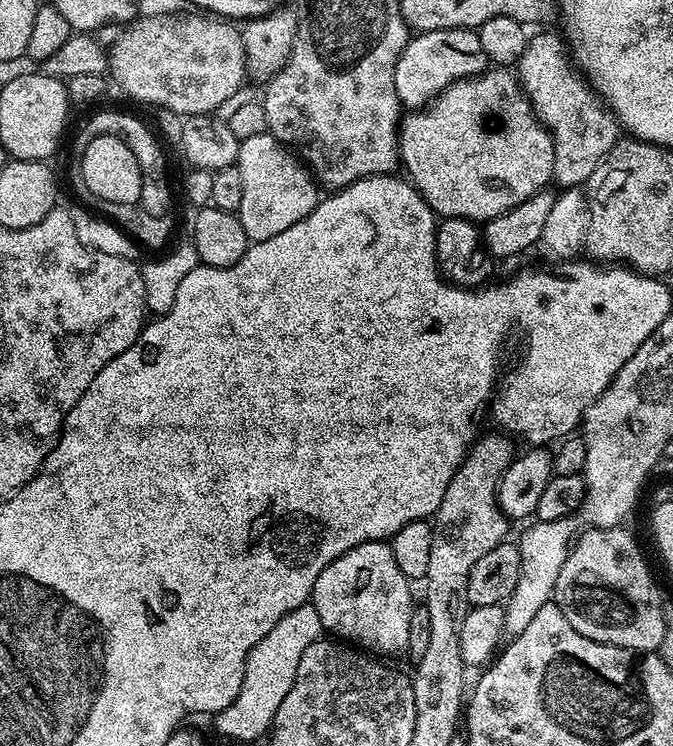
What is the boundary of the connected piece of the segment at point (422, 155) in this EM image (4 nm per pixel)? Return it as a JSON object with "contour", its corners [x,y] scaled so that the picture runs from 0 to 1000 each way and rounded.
{"contour":[[[731,88],[715,97],[712,102],[695,102],[691,107],[678,107],[629,147],[608,149],[594,164],[594,218],[599,229],[606,229],[605,240],[623,255],[624,263],[639,275],[649,291],[673,290],[709,298],[724,298],[740,292],[764,282],[776,271],[782,271],[796,257],[810,256],[822,245],[826,228],[820,181],[808,170],[808,165],[796,157],[790,138],[786,137],[783,126],[774,118],[765,95],[749,88]]]}

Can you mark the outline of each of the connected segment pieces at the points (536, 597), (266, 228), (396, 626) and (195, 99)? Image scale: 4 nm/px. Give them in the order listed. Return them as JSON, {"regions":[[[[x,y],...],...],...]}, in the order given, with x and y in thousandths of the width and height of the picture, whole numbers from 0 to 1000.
{"regions":[[[[848,692],[823,700],[796,697],[786,701],[786,708],[770,721],[773,763],[768,767],[768,784],[749,815],[750,854],[765,855],[771,847],[782,845],[782,839],[793,834],[793,823],[799,823],[799,818],[805,818],[805,812],[811,812],[822,803],[829,769],[835,769],[835,759],[847,739],[847,727],[854,725],[859,717],[856,700]]],[[[403,177],[358,188],[348,223],[360,233],[360,276],[354,288],[370,323],[407,319],[407,314],[431,308],[437,298],[449,298],[455,287],[468,282],[473,272],[471,243],[429,200],[406,185]]],[[[545,724],[481,760],[464,787],[461,808],[471,815],[483,849],[553,877],[594,874],[609,861],[612,788],[597,764],[591,764],[591,753],[585,753],[581,728]]],[[[260,19],[248,21],[212,21],[198,27],[189,35],[177,39],[172,55],[166,60],[159,60],[158,74],[160,78],[159,95],[166,97],[166,102],[172,106],[172,113],[192,129],[196,134],[204,134],[208,139],[223,139],[227,146],[245,145],[247,147],[262,149],[272,158],[282,155],[308,155],[319,151],[319,145],[327,145],[357,117],[363,113],[363,102],[366,103],[366,82],[363,78],[363,58],[357,50],[358,39],[349,31],[340,29],[337,25],[311,24],[303,19],[288,19],[291,21],[279,21],[281,19]]]]}

